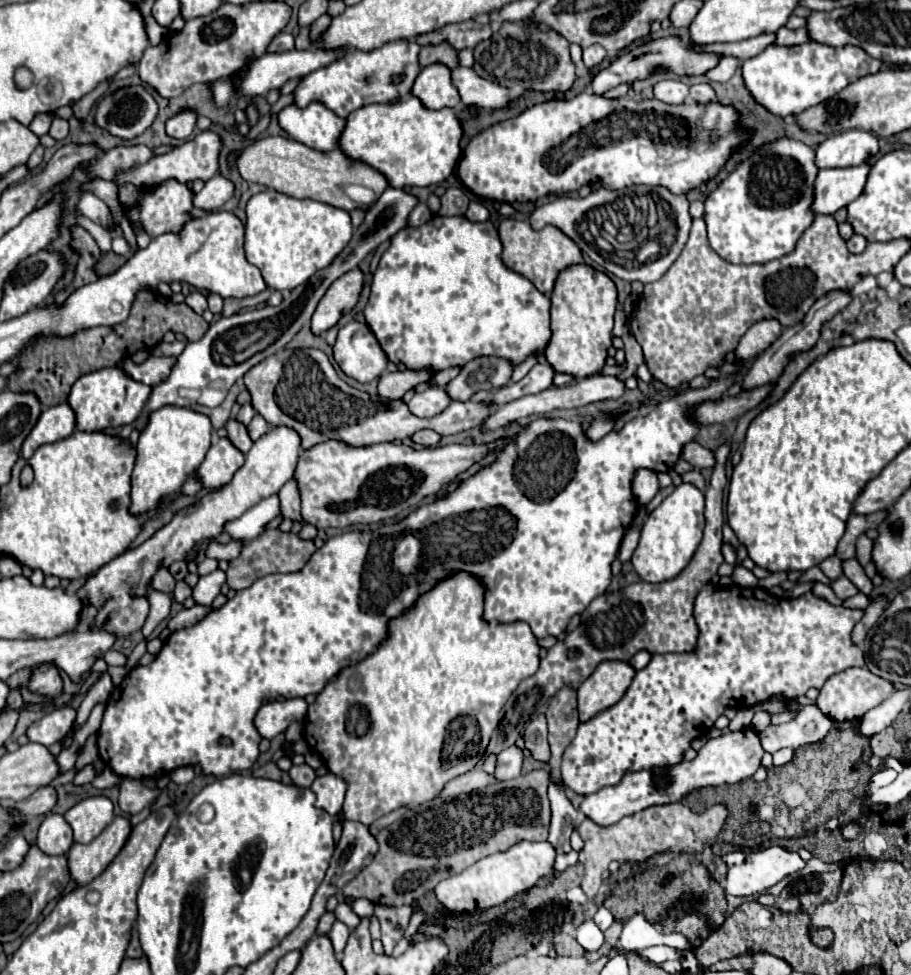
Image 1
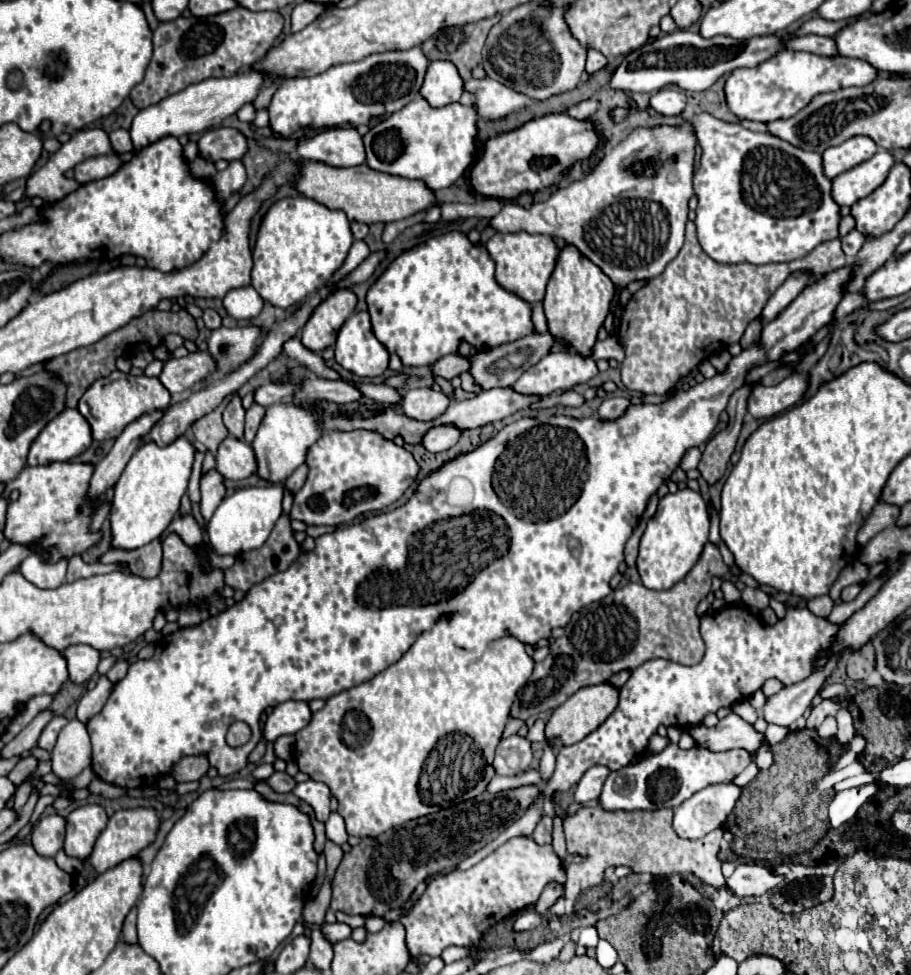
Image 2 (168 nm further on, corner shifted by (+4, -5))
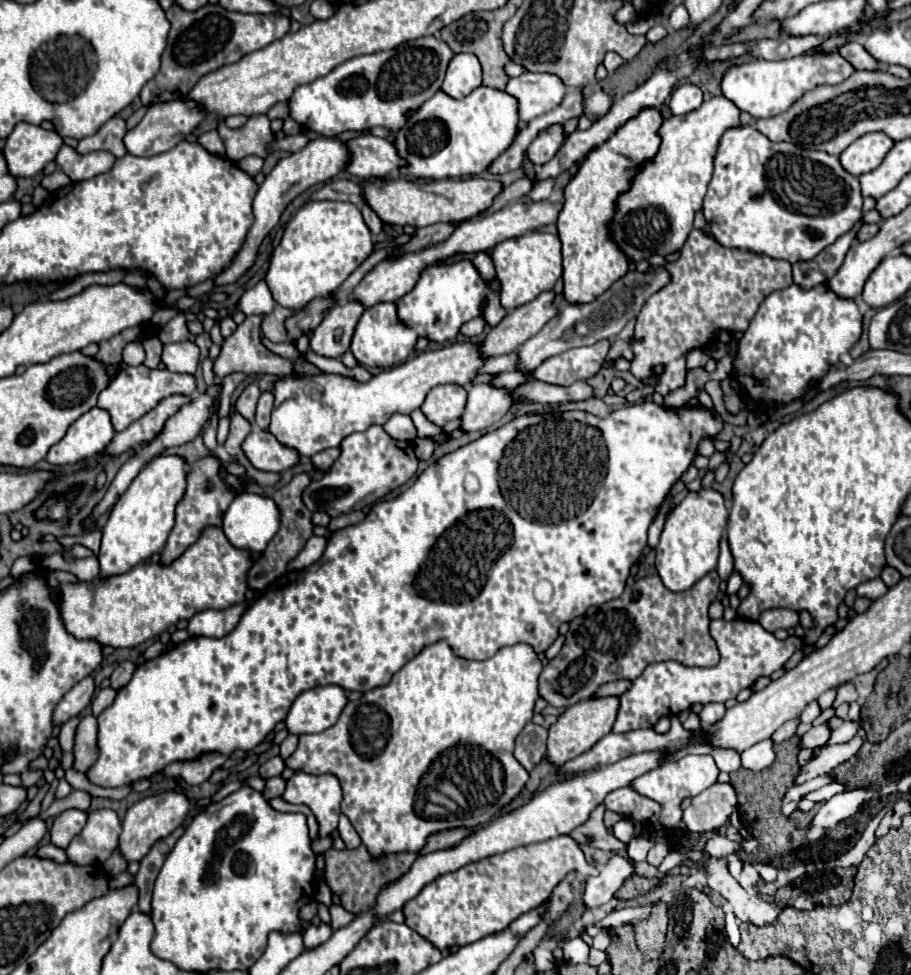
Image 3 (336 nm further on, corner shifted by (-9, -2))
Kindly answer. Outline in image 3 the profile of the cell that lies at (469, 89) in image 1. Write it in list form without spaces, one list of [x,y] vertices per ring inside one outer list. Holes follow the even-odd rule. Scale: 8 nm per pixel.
[[[525,72],[519,78],[511,78],[505,92],[519,102],[519,120],[529,122],[563,100],[565,84],[553,74]]]

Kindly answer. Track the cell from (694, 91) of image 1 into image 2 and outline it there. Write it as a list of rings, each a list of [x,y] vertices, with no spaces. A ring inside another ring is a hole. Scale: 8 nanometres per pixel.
[[[700,113],[696,117],[690,119],[692,125],[696,127],[696,135],[698,135],[698,143],[702,147],[702,159],[698,165],[698,171],[694,175],[694,193],[698,197],[698,207],[696,207],[696,229],[698,229],[698,241],[702,245],[702,249],[706,251],[706,255],[710,255],[714,261],[718,263],[754,263],[754,265],[766,265],[766,263],[788,263],[794,259],[802,259],[806,257],[816,245],[836,239],[838,235],[838,223],[840,223],[840,207],[836,205],[834,197],[832,197],[832,179],[828,179],[824,175],[822,169],[822,155],[814,153],[814,151],[802,151],[798,147],[792,147],[790,143],[784,143],[782,139],[776,139],[774,135],[768,133],[754,133],[744,129],[738,123],[726,123],[720,121],[708,113]]]

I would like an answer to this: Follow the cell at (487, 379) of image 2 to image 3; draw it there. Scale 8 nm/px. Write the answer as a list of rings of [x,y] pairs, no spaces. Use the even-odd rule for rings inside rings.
[[[655,268],[649,274],[641,274],[635,270],[635,272],[627,272],[605,294],[601,294],[597,300],[589,304],[569,304],[569,302],[561,304],[557,316],[551,318],[541,328],[541,332],[537,332],[517,350],[517,372],[521,372],[523,376],[531,376],[531,372],[549,356],[557,356],[569,348],[591,346],[605,338],[613,340],[625,328],[625,324],[639,314],[643,302],[659,288],[663,288],[667,282],[669,282],[669,274],[665,268]]]

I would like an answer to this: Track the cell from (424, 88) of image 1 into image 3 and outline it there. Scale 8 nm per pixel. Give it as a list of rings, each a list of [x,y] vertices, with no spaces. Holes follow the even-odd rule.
[[[455,54],[447,66],[441,90],[451,98],[463,98],[481,86],[481,66],[473,54]]]

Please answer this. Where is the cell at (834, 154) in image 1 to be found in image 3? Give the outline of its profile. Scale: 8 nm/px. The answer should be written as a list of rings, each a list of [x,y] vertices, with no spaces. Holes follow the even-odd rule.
[[[883,132],[865,134],[841,152],[841,156],[839,156],[841,166],[853,176],[871,172],[883,162],[885,154],[893,148],[893,144],[895,142],[889,136],[885,136]]]

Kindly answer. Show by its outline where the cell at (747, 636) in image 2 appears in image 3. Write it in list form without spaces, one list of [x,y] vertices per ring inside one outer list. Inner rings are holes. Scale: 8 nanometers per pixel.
[[[733,618],[731,622],[727,620],[711,620],[709,626],[710,634],[714,640],[719,640],[719,652],[721,660],[713,668],[697,668],[697,666],[683,666],[677,660],[667,660],[667,662],[655,662],[645,668],[645,672],[633,682],[633,686],[621,696],[621,712],[617,714],[613,732],[631,732],[637,728],[653,728],[659,718],[669,716],[671,712],[683,712],[689,710],[695,704],[711,704],[711,702],[727,702],[735,698],[743,688],[751,688],[757,678],[761,676],[771,676],[775,670],[783,668],[783,664],[797,652],[801,650],[805,656],[813,652],[815,644],[807,644],[803,638],[789,636],[787,640],[777,640],[771,632],[767,632],[757,620],[747,620],[747,618]]]

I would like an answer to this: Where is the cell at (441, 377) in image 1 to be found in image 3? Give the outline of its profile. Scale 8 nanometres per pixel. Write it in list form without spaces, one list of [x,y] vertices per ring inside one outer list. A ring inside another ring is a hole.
[[[501,372],[501,374],[493,374],[493,378],[489,380],[489,384],[493,388],[515,388],[519,386],[521,382],[525,382],[525,376],[523,374],[517,374],[517,372]]]

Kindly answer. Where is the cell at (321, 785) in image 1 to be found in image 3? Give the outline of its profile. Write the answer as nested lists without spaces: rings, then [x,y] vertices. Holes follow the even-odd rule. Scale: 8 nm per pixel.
[[[297,772],[293,778],[289,778],[283,798],[291,804],[305,804],[311,808],[319,822],[319,836],[327,836],[337,830],[341,786],[333,774],[311,776]]]

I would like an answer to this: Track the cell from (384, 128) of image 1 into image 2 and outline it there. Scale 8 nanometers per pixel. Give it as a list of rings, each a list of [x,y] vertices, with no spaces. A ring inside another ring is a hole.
[[[418,95],[398,113],[380,121],[370,133],[364,135],[368,165],[374,171],[398,175],[406,179],[422,179],[432,189],[450,187],[474,163],[478,153],[478,111],[460,103],[450,103],[440,109],[428,105]]]

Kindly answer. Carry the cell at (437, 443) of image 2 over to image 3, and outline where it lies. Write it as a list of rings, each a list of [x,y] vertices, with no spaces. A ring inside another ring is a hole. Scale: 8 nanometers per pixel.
[[[477,384],[469,388],[465,412],[461,416],[463,432],[485,430],[497,422],[511,408],[511,396],[507,388],[493,388],[489,384]]]

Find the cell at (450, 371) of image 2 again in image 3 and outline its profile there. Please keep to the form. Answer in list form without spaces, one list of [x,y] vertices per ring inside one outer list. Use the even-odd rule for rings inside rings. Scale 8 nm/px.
[[[543,292],[535,300],[509,310],[509,314],[481,340],[481,352],[493,358],[517,350],[557,314],[561,298],[563,296],[553,292]]]

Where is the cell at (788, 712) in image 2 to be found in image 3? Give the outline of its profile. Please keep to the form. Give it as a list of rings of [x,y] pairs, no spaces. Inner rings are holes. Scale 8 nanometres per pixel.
[[[795,716],[793,720],[789,720],[789,722],[785,722],[771,738],[773,738],[773,742],[783,742],[783,740],[789,740],[791,736],[795,736],[795,732],[797,732],[797,726],[801,724],[801,718],[799,716]]]

